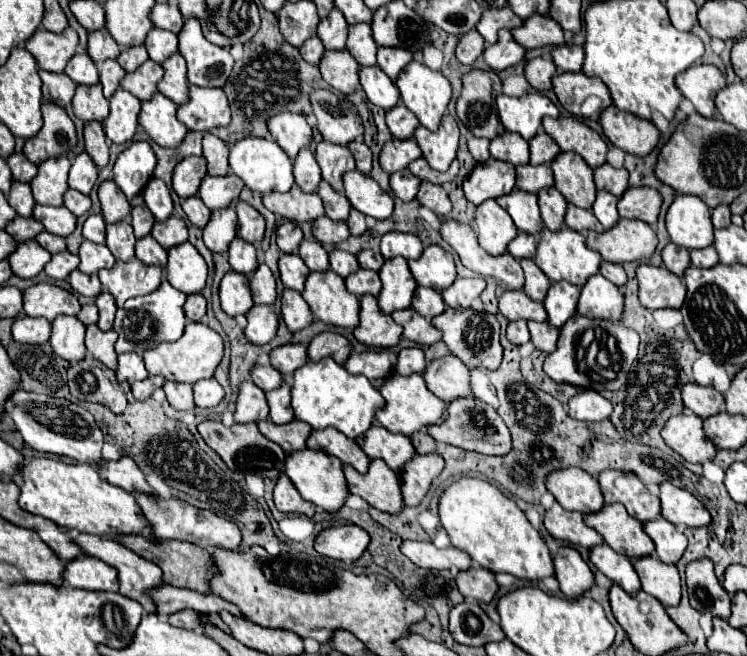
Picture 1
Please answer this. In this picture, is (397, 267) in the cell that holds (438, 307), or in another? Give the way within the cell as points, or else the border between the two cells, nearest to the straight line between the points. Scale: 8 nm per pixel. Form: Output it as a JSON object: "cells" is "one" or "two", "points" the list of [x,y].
{"cells":"two","points":[[411,307],[416,288],[419,287]]}

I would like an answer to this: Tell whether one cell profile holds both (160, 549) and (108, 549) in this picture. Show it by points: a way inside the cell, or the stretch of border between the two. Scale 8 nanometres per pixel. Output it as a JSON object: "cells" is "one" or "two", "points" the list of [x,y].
{"cells":"two","points":[[117,538],[117,541],[126,546],[126,548],[133,550],[142,558],[157,564],[162,569],[164,582]]}

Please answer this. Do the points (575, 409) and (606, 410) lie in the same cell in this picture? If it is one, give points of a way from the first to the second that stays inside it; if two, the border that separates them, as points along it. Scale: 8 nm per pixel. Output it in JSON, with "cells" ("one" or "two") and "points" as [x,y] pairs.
{"cells":"one","points":[[591,412]]}

